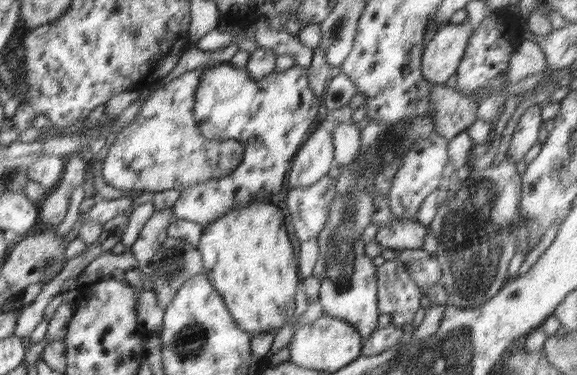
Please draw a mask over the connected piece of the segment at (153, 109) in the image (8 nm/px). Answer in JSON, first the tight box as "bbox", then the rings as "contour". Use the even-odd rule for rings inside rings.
{"bbox":[102,66,244,192],"contour":[[[205,66],[188,71],[176,77],[166,85],[160,86],[155,93],[142,101],[140,112],[132,119],[132,122],[117,133],[110,148],[102,153],[102,180],[108,186],[136,192],[155,192],[165,190],[186,190],[197,187],[212,179],[220,179],[229,176],[242,163],[244,157],[244,145],[234,139],[212,140],[204,138],[198,130],[193,108],[195,94],[201,78],[205,73]]]}

